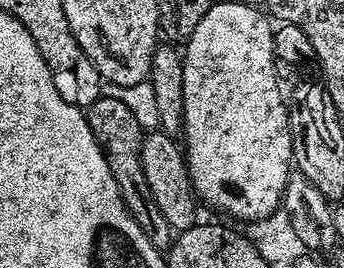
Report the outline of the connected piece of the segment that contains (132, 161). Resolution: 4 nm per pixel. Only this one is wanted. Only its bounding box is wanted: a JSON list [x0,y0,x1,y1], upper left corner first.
[87,95,175,250]

